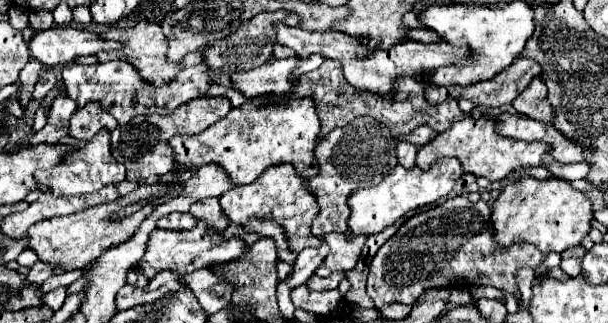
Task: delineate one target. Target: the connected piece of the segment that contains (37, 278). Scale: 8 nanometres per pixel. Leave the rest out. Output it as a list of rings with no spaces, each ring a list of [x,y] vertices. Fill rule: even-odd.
[[[35,263],[33,267],[29,267],[29,273],[25,277],[25,283],[35,283],[35,285],[41,285],[47,277],[51,277],[51,269],[45,265],[45,263]]]

